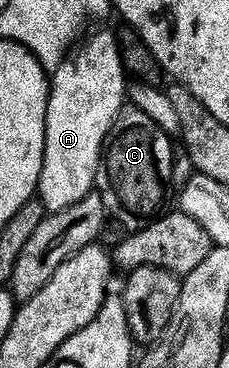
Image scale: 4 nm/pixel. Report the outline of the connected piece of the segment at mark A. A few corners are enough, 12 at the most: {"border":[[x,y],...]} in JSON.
{"border":[[113,31],[50,74],[38,187],[48,212],[94,190],[126,102]]}

